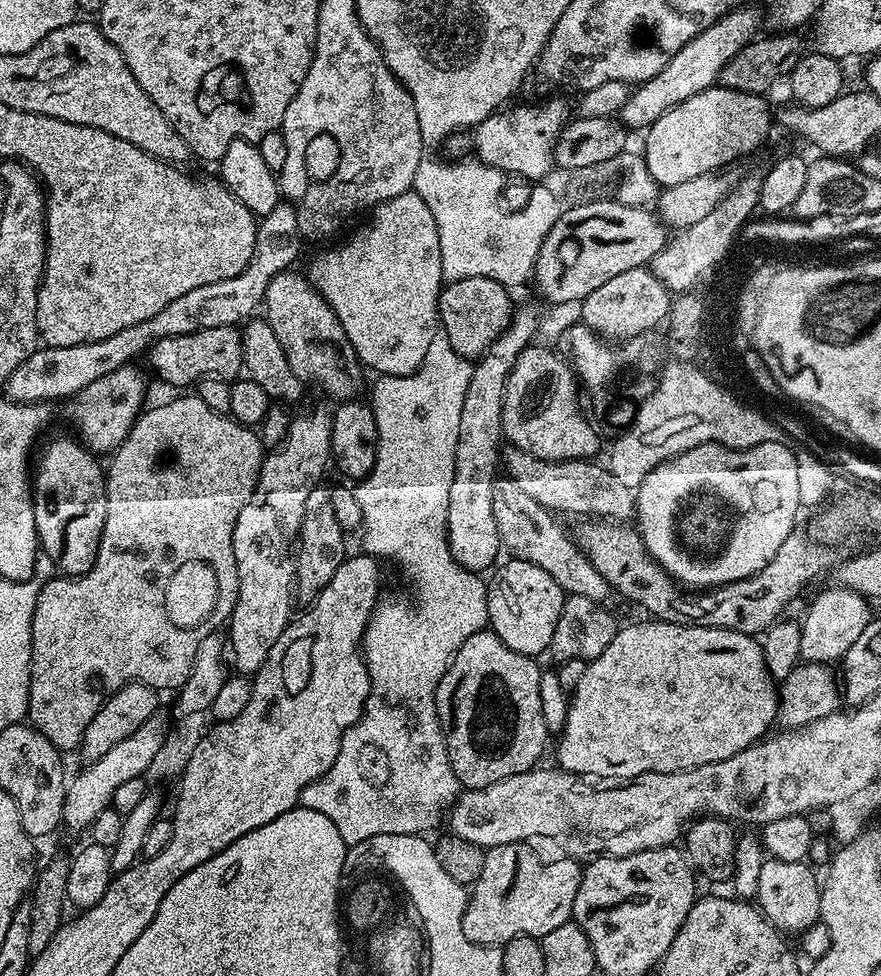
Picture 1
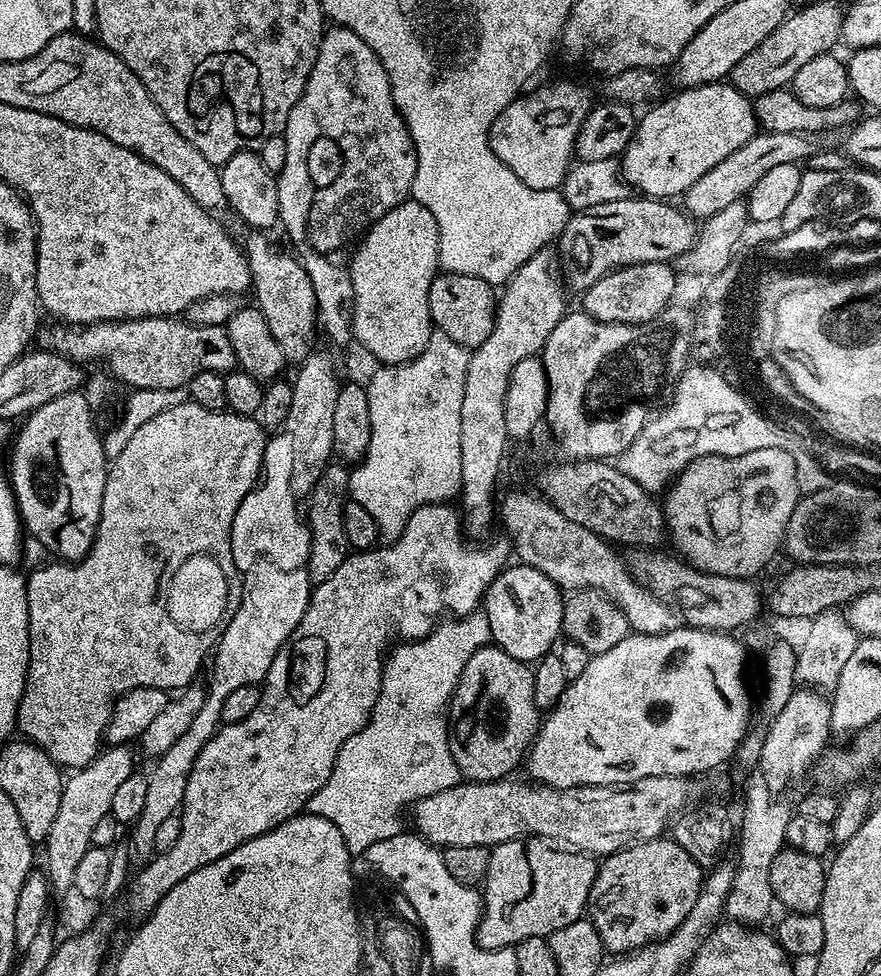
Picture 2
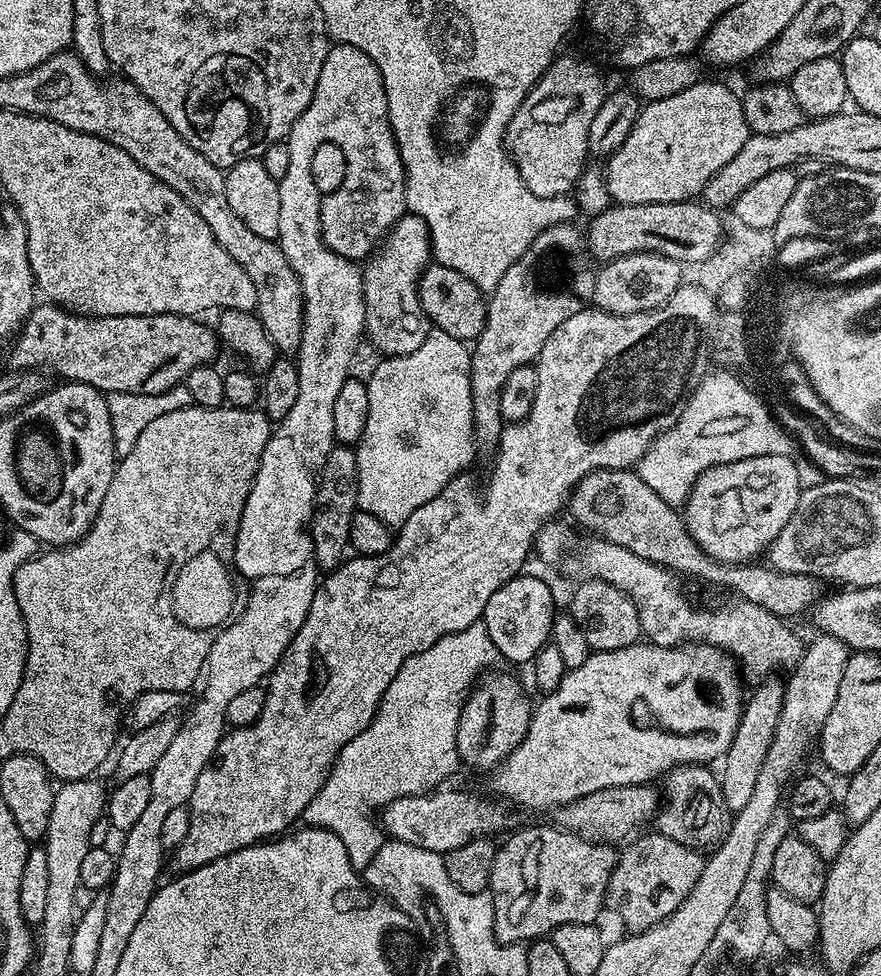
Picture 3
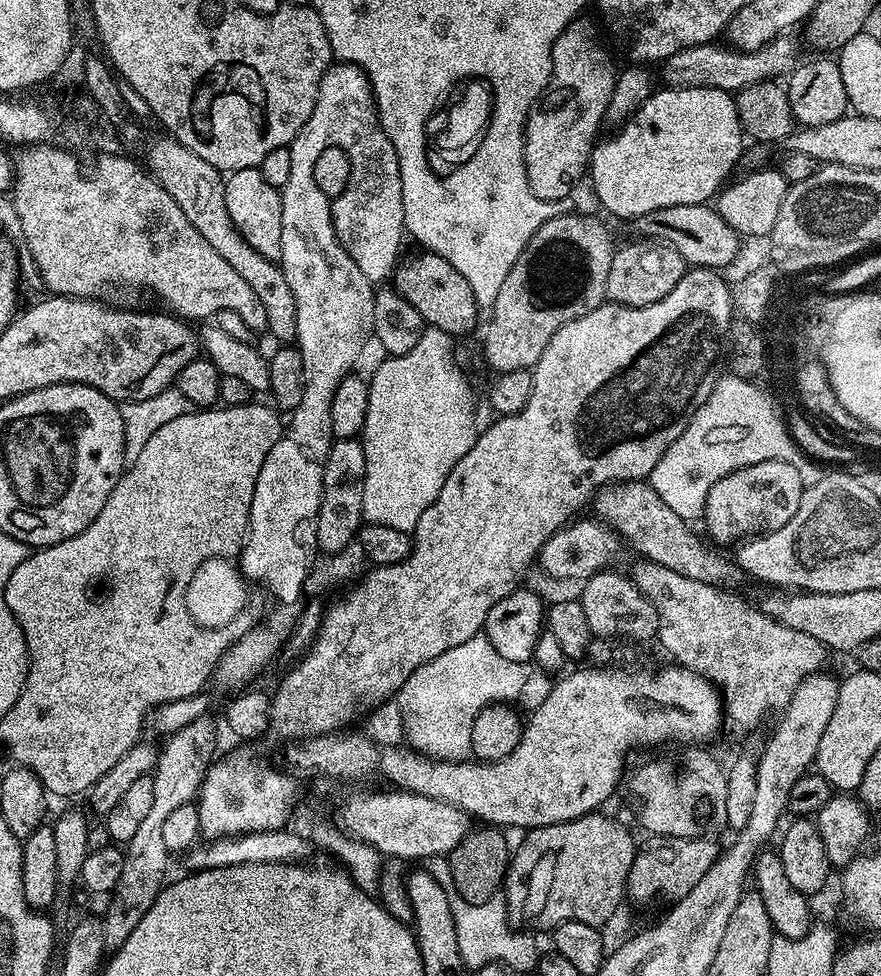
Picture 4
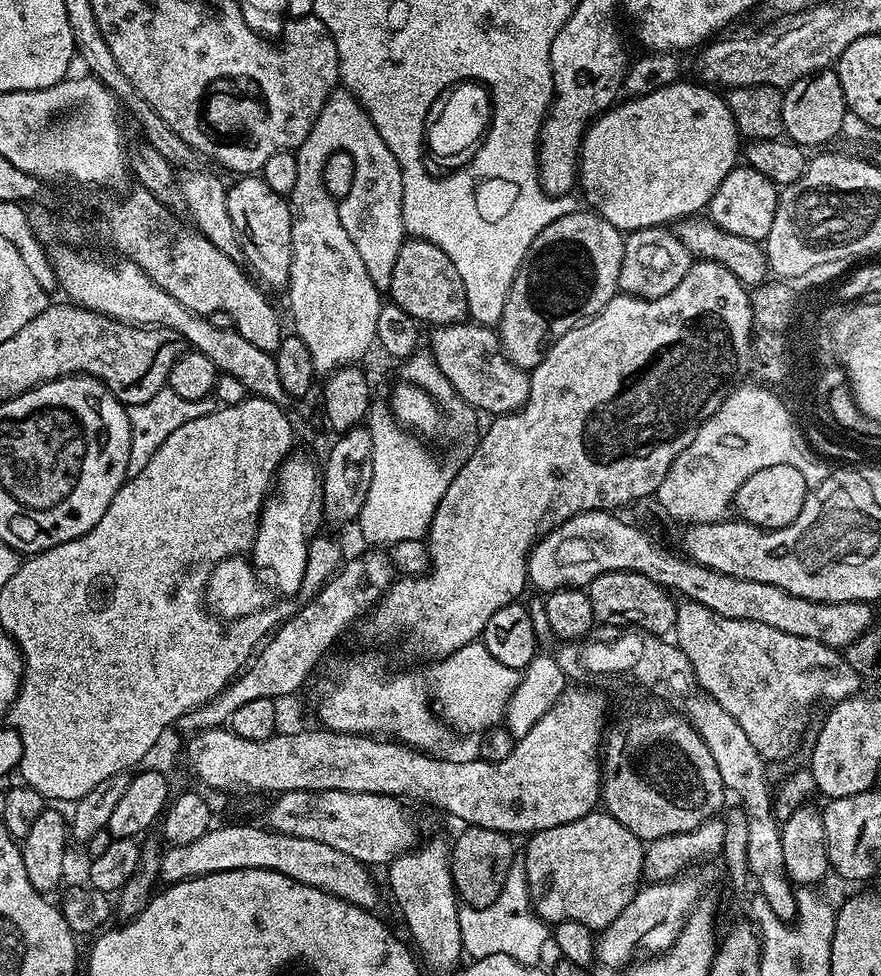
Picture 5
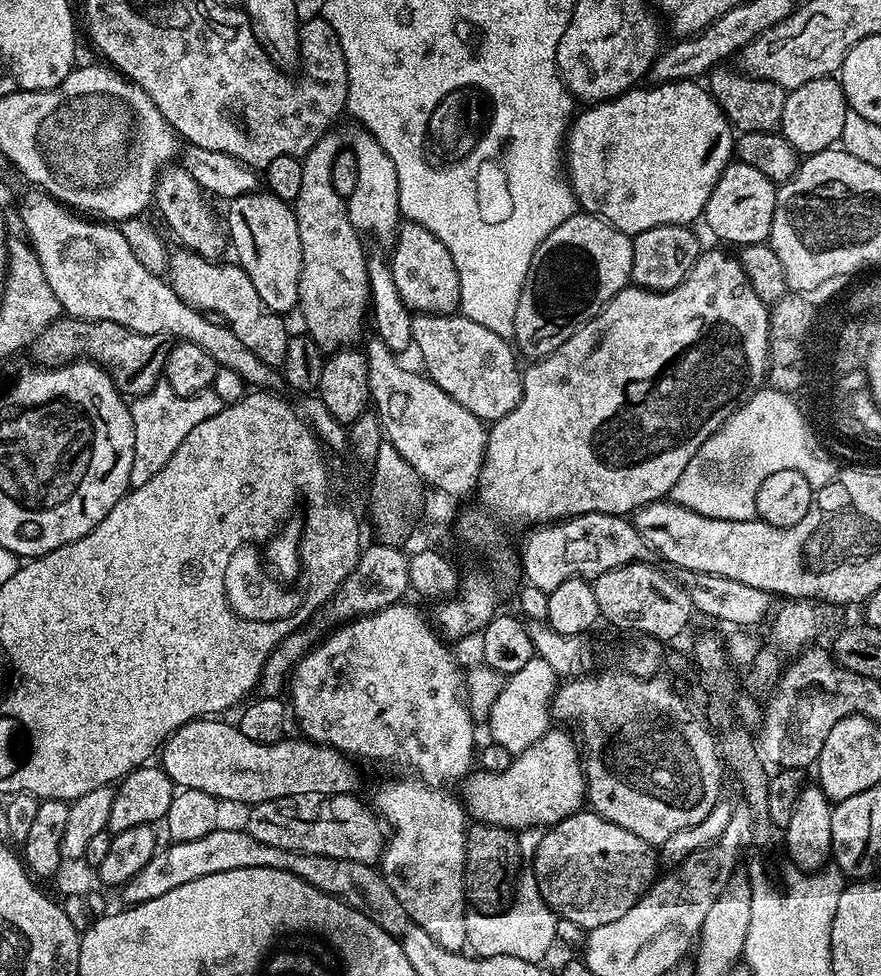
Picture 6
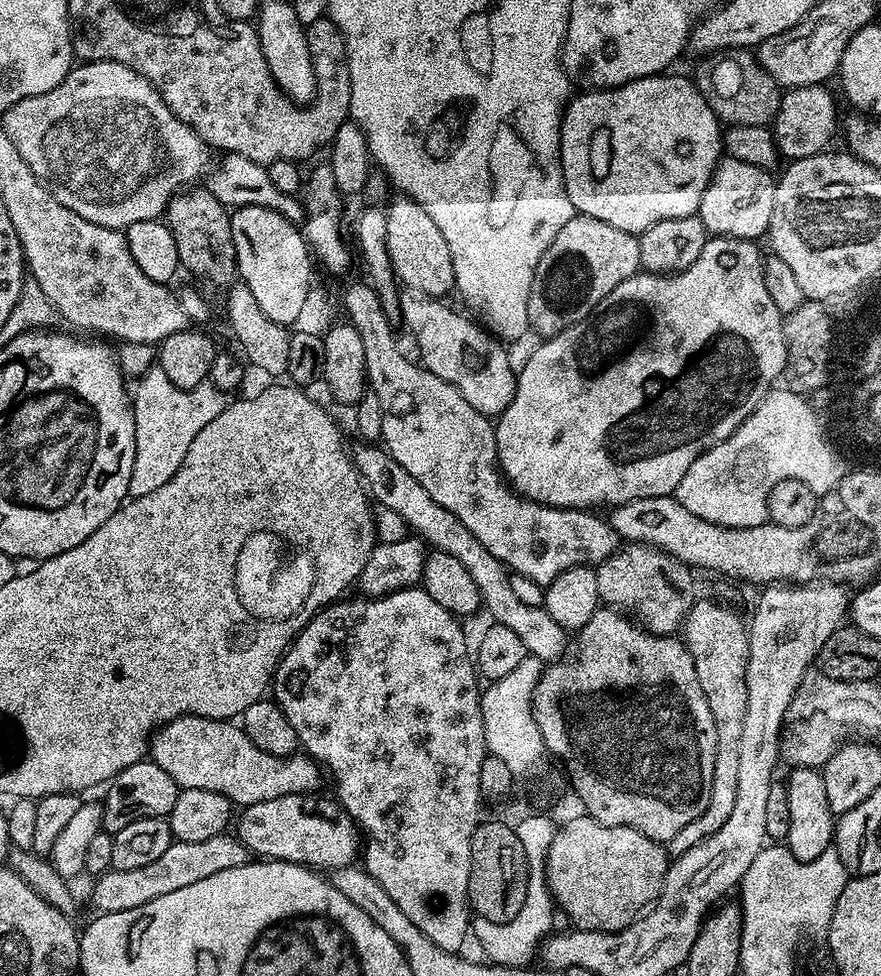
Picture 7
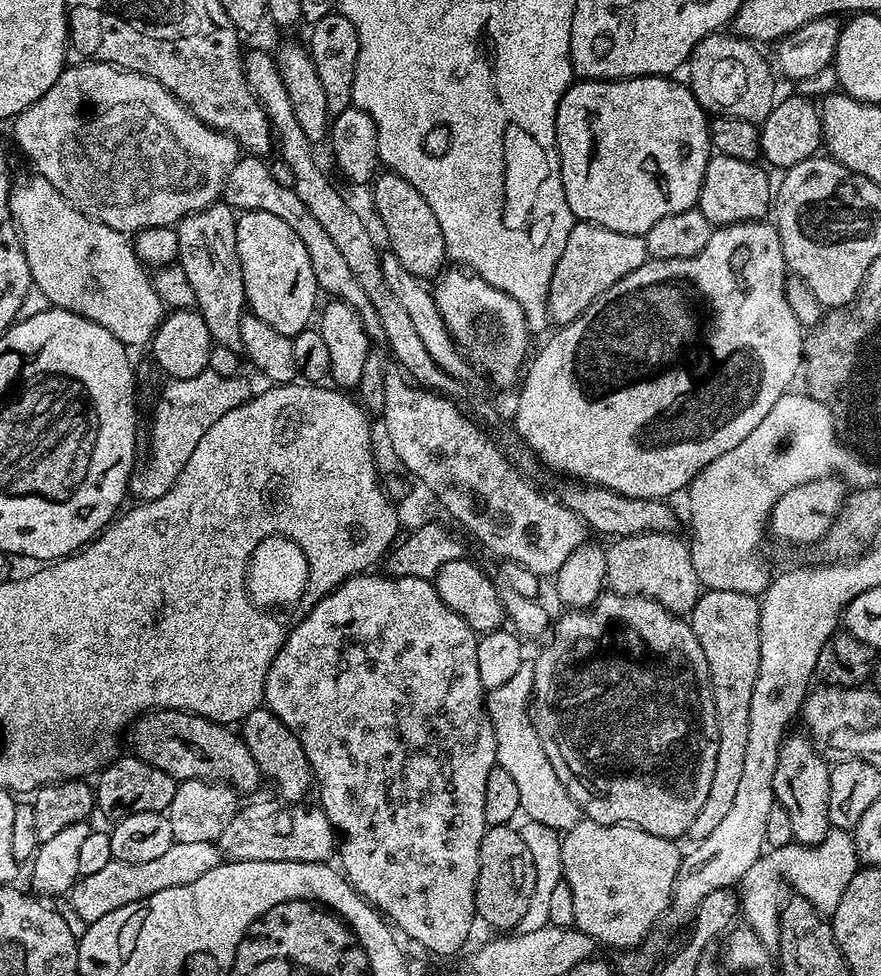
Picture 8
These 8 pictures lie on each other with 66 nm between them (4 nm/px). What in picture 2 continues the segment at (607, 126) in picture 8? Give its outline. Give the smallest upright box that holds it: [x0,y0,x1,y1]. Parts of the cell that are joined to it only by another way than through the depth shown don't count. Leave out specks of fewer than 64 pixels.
[622,83,756,198]

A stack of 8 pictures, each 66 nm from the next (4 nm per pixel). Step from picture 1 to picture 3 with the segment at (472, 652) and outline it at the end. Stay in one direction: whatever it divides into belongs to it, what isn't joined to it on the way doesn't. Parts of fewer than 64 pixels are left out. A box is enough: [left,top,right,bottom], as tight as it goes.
[460,676,534,768]

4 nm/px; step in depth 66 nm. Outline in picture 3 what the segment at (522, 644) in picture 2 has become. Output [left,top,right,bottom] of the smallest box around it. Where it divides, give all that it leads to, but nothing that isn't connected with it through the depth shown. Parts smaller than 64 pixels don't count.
[482,574,558,665]

